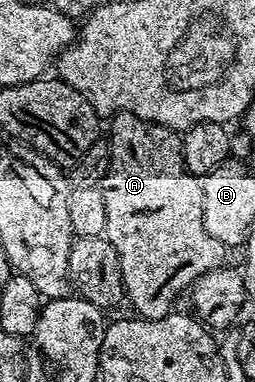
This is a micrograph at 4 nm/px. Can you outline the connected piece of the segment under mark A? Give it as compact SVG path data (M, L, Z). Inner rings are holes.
M116 113L109 118L110 134L108 140L110 142L110 166L108 167L108 175L101 183L101 191L104 195L104 212L108 218L106 224L105 236L112 243L112 247L116 247L116 255L120 259L120 271L124 279L124 287L126 288L125 300L130 301L130 305L135 309L139 318L151 321L152 319L164 319L175 308L174 300L177 299L178 293L185 294L187 290L193 286L194 282L200 280L205 273L213 269L223 268L222 261L228 253L228 246L220 243L220 239L212 239L212 235L208 235L208 231L204 227L204 191L199 178L190 173L186 169L184 163L184 155L182 154L182 139L175 130L165 129L163 125L157 125L151 121L140 119L131 113Z

